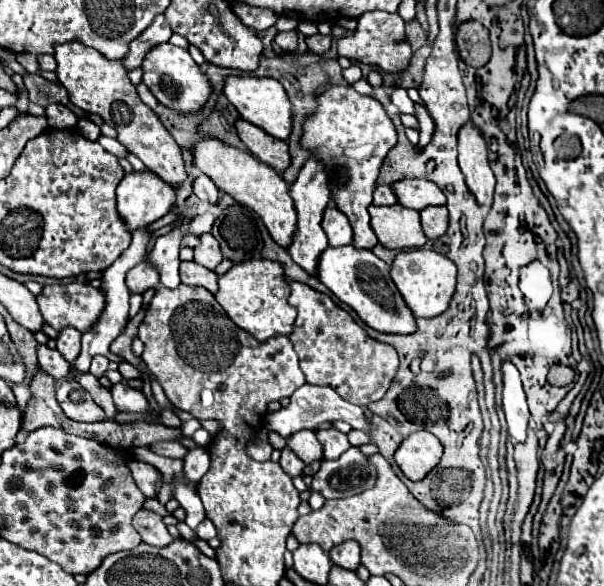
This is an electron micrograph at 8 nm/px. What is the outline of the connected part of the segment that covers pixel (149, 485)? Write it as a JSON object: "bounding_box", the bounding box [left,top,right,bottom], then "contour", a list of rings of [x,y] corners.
{"bounding_box":[127,459,159,499],"contour":[[[127,459],[127,465],[133,473],[133,479],[135,483],[141,487],[141,491],[145,493],[145,497],[149,499],[155,499],[157,497],[157,479],[159,479],[159,471],[149,465],[149,463],[143,463],[143,461],[133,461],[133,459]]]}

